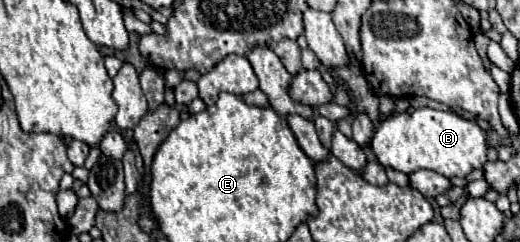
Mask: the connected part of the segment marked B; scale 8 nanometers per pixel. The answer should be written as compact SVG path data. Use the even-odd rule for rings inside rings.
M418 108L412 114L404 112L380 122L372 138L372 152L384 168L390 166L404 174L426 168L446 178L466 178L472 170L486 164L488 134L476 122L464 120L450 110Z

